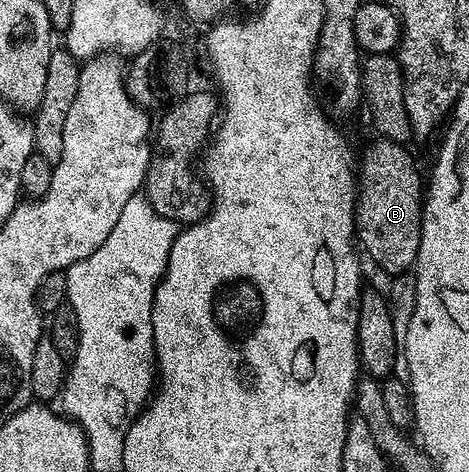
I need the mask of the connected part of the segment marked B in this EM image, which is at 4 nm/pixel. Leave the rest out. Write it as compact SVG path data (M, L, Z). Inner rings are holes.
M375 140L375 143L368 148L367 151L362 151L361 154L361 169L357 174L357 207L355 210L355 225L357 227L357 238L367 249L367 254L380 266L383 270L388 270L391 276L396 276L404 272L410 271L414 267L417 256L419 255L419 245L421 244L421 228L423 227L423 203L425 201L425 178L419 175L419 170L415 167L415 158L407 151L408 147L402 142L388 142L386 140Z

